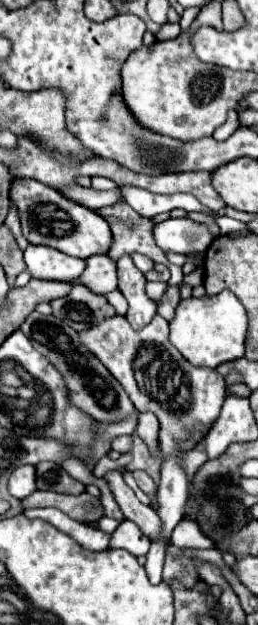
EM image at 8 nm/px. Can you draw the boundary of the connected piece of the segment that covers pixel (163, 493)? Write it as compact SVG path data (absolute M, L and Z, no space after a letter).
M114 316L102 324L80 332L82 344L96 354L96 358L112 372L112 376L122 384L126 394L138 412L150 410L160 420L160 450L166 456L162 468L162 480L158 488L158 516L162 520L162 536L154 540L146 556L146 572L152 584L162 582L162 564L166 556L166 546L170 544L172 530L182 520L184 504L188 502L188 480L184 476L180 456L186 454L178 448L180 438L190 438L194 424L202 422L210 426L220 414L222 402L226 398L224 378L210 368L196 368L170 344L168 322L162 316L154 316L152 322L142 330L132 330L124 316Z

